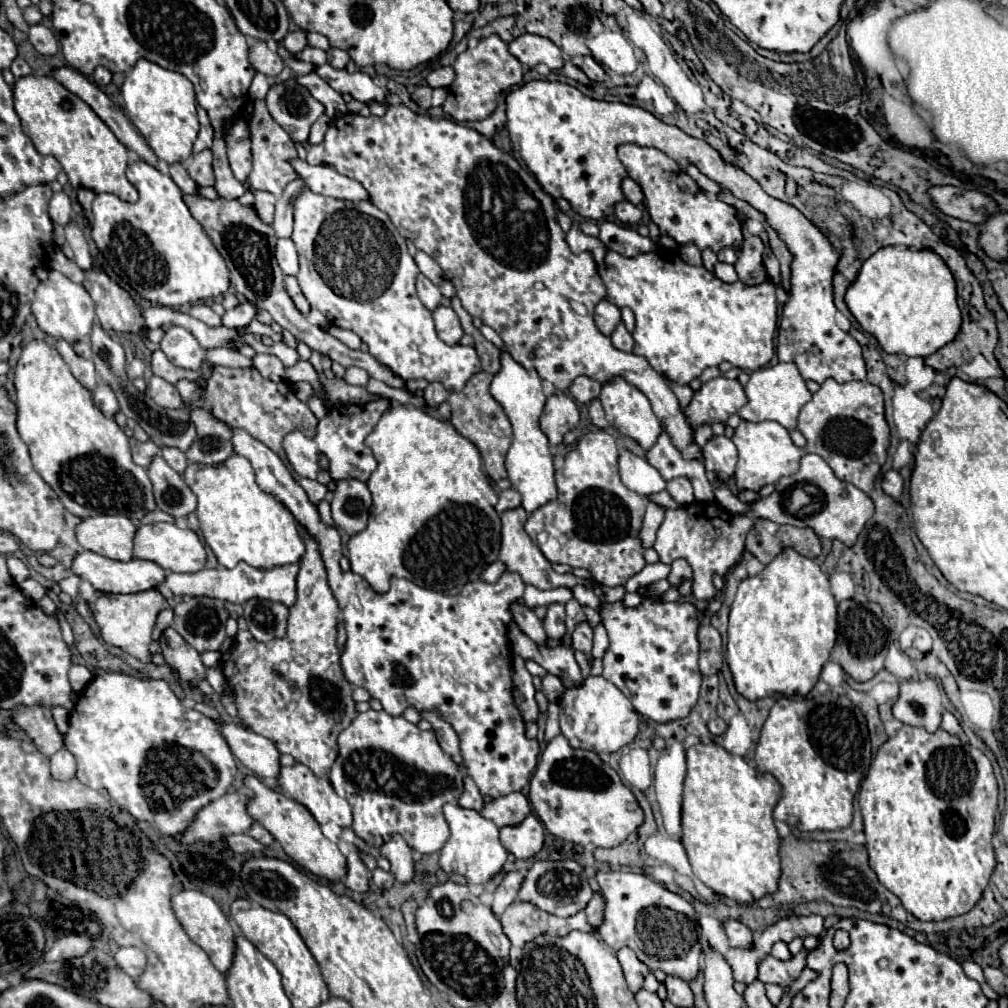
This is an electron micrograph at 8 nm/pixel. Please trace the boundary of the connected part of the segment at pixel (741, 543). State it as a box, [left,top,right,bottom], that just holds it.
[653,504,753,600]

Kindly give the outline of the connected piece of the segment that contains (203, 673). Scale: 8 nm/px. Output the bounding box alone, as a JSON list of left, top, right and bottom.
[161,628,209,686]

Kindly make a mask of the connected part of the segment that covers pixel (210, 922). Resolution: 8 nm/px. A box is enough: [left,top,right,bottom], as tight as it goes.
[171,890,235,972]

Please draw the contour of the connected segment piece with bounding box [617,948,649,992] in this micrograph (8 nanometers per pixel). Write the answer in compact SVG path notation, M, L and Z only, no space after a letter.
M621 948L617 952L617 958L623 966L623 974L625 974L629 990L637 992L643 986L643 978L649 972L649 968L635 956L635 952L631 952L631 948Z

